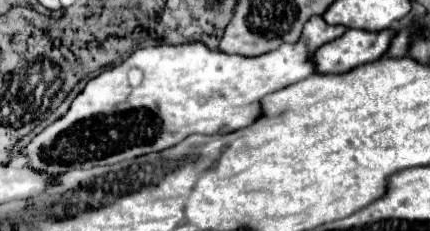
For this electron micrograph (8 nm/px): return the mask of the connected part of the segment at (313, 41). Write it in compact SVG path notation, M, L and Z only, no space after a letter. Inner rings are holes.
M313 16L305 29L303 29L303 39L307 41L307 49L309 53L313 55L321 45L337 39L343 35L343 27L337 27L337 25L329 25L325 23L325 19L322 16Z

